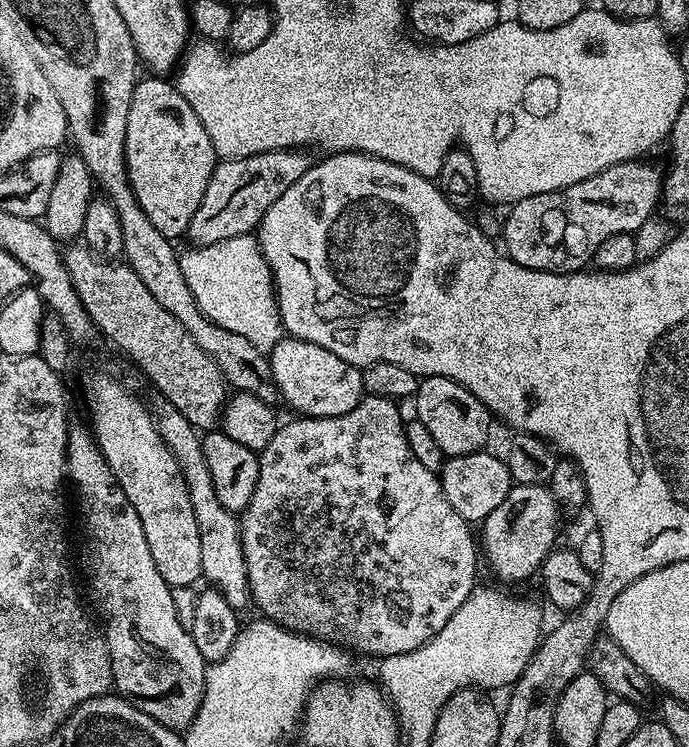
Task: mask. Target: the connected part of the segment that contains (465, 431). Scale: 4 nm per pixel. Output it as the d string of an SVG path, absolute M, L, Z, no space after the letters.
M425 376L419 381L414 395L416 402L415 419L430 430L430 434L442 446L445 457L461 456L471 452L481 451L488 440L488 431L494 425L494 417L486 405L478 402L466 386L454 382L445 376Z

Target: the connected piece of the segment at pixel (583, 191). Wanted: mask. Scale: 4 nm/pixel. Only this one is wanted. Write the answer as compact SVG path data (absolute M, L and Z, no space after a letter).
M639 159L627 160L626 162L618 162L614 166L610 166L606 170L602 170L598 174L594 174L590 178L586 178L582 182L574 182L574 186L566 186L559 188L553 192L546 194L534 194L530 198L522 198L517 204L511 205L507 209L508 217L505 215L502 220L502 243L503 251L514 262L518 262L518 266L526 266L534 270L542 270L543 272L578 272L589 267L594 250L598 250L598 246L602 246L602 242L606 242L606 238L610 238L610 234L622 234L623 232L635 233L647 219L654 216L657 211L656 203L659 205L662 200L662 172L659 172L652 164L640 164Z

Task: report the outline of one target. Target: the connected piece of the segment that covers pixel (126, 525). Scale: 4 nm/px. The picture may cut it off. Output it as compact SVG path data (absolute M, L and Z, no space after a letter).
M69 427L66 462L67 479L76 483L84 528L92 539L92 549L88 552L88 584L100 611L99 619L110 654L115 691L138 710L150 714L150 718L162 722L162 726L186 730L192 725L202 702L206 662L202 654L198 654L198 646L194 646L191 631L179 620L174 599L171 598L172 587L165 582L162 574L158 574L158 566L154 566L154 557L150 555L150 546L142 530L142 518L138 518L138 510L134 510L130 498L126 498L126 490L122 490L118 478L114 478L114 470L110 470L102 450L96 444L91 427Z

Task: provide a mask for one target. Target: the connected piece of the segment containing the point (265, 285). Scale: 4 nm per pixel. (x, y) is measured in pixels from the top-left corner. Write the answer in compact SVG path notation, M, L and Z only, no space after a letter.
M255 235L226 238L226 242L214 242L189 247L189 252L179 253L182 274L194 302L222 330L242 334L264 353L272 348L285 335L284 325L280 323L280 308L276 305L276 288L272 285L272 271L260 249Z

